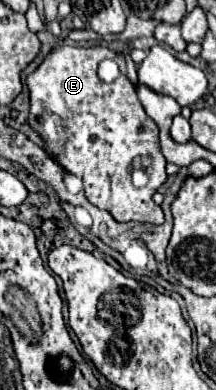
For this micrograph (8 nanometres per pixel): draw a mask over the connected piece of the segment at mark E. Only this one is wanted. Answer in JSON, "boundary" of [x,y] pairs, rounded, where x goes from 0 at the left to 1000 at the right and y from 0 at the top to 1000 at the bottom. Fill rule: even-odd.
{"boundary":[[[278,115],[241,126],[204,156],[167,172],[120,197],[120,218],[139,233],[139,326],[204,356],[213,377],[241,387],[259,418],[278,418],[324,449],[352,449],[380,474],[398,510],[444,526],[454,536],[491,536],[537,567],[657,567],[657,572],[704,572],[704,577],[750,577],[759,572],[759,546],[741,526],[713,521],[713,495],[731,479],[750,479],[778,459],[759,428],[769,408],[741,392],[741,351],[731,351],[731,321],[676,295],[657,264],[630,249],[630,228],[602,213],[583,192],[583,162],[574,146],[546,141],[537,131],[444,115],[444,121],[361,121],[361,115]],[[472,151],[528,151],[556,172],[556,197],[528,213],[481,213],[454,203],[454,162]],[[685,397],[704,403],[694,423],[694,464],[676,479],[639,485],[611,474],[593,428],[602,418],[648,403]]]}

